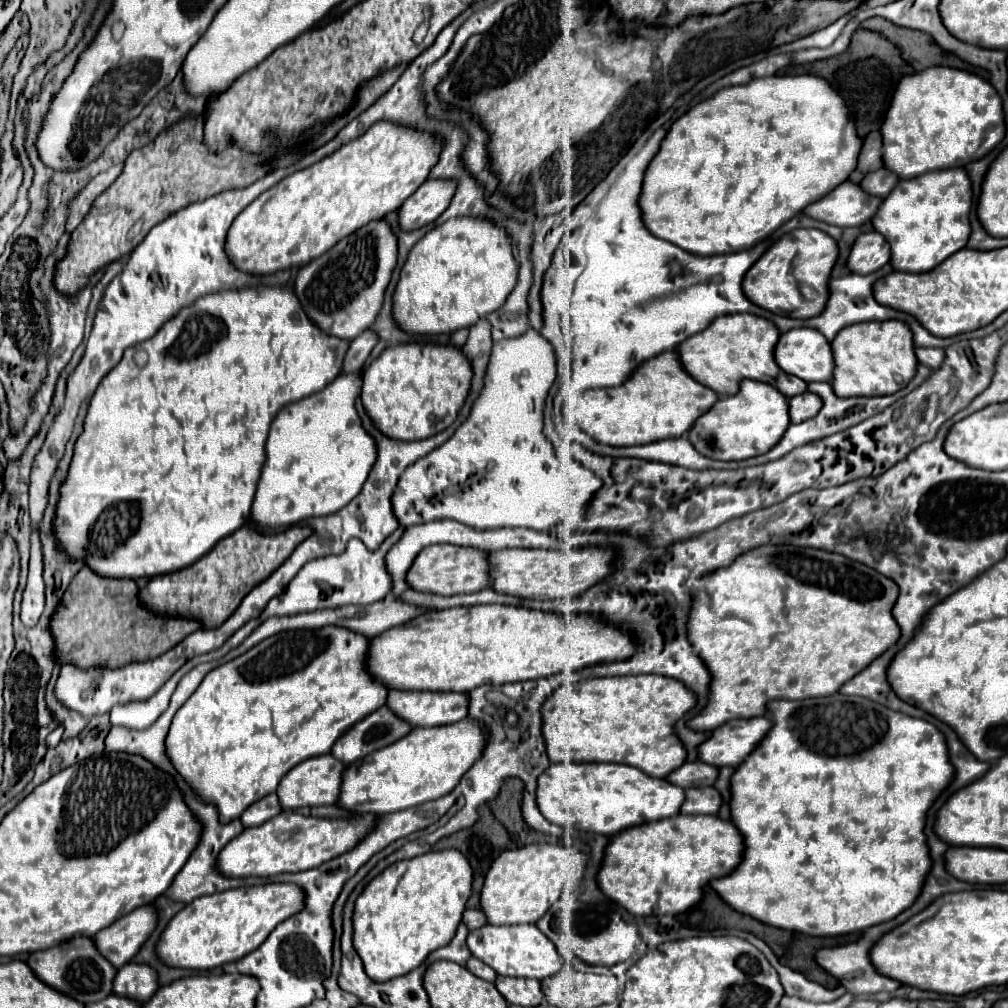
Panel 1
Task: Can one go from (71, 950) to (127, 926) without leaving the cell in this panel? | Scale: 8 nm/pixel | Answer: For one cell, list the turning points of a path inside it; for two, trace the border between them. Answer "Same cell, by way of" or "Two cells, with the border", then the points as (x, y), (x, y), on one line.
Two cells, with the border (92, 937), (92, 941), (95, 942), (97, 950), (101, 953), (101, 956), (104, 956), (105, 960), (108, 960), (117, 969)

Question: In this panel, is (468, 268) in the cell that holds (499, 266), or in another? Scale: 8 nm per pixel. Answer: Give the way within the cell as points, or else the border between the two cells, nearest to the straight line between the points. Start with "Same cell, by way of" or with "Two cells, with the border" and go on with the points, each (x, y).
Same cell, by way of (484, 268)

